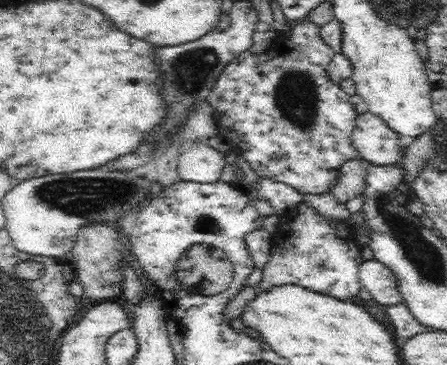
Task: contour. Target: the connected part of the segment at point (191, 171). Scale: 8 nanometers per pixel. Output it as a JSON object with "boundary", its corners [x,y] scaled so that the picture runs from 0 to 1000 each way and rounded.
{"boundary":[[[452,381],[421,392],[398,433],[398,474],[409,496],[488,499],[501,455],[503,427]]]}

